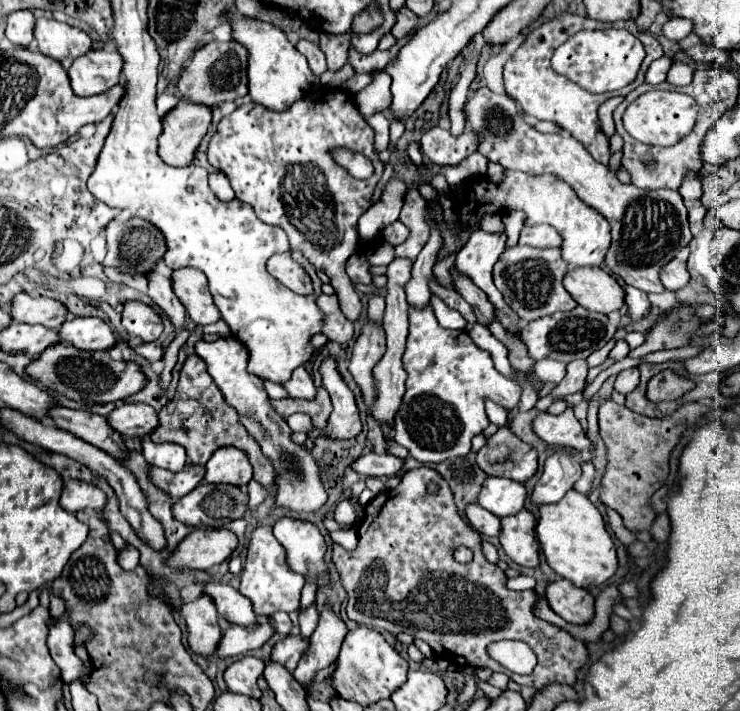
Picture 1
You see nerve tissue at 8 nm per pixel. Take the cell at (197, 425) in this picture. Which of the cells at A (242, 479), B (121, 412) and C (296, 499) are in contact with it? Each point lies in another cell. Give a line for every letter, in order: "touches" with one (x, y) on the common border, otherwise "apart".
A: touches (239, 449)
B: touches (156, 427)
C: touches (236, 416)

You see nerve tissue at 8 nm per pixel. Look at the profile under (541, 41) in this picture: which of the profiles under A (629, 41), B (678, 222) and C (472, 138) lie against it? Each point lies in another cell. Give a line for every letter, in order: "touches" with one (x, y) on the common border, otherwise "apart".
A: touches (564, 75)
B: touches (585, 147)
C: apart

